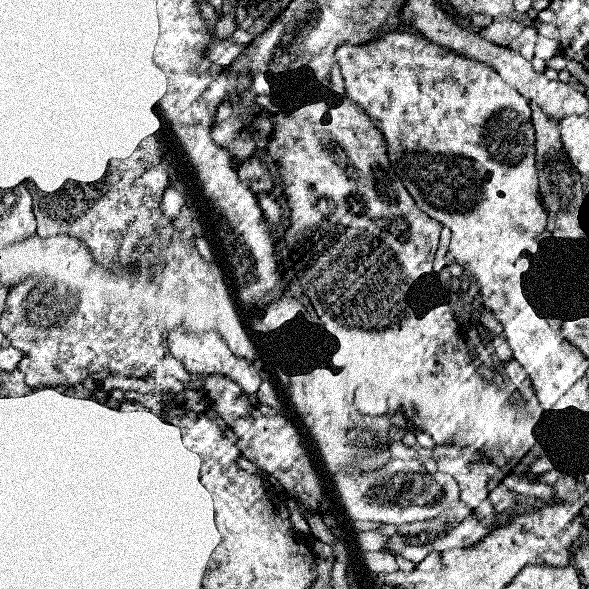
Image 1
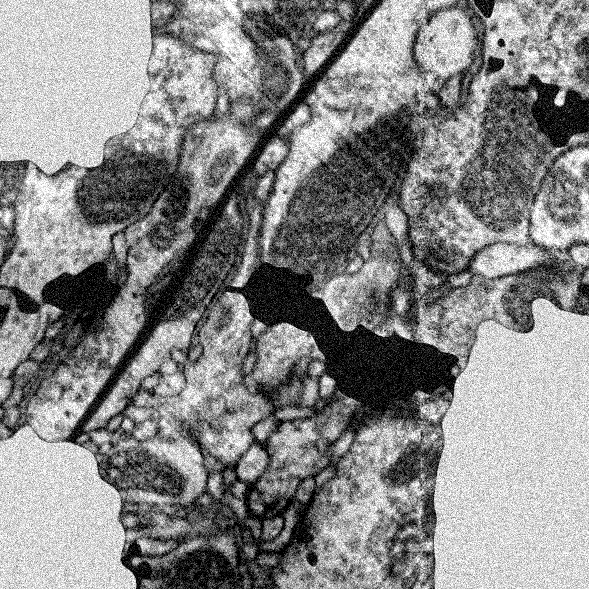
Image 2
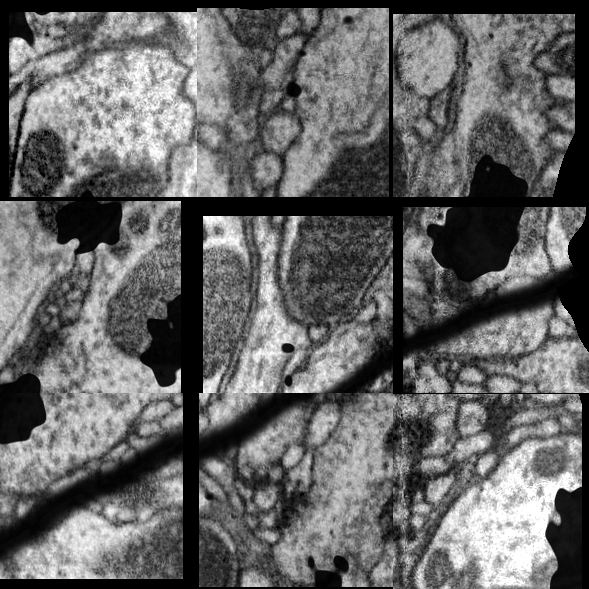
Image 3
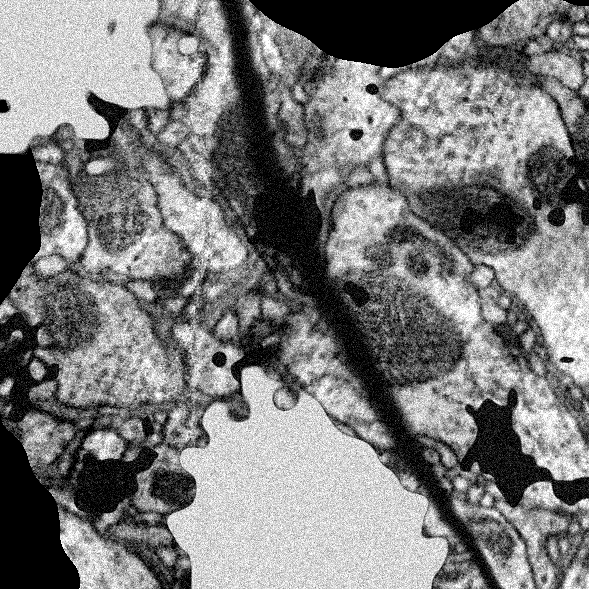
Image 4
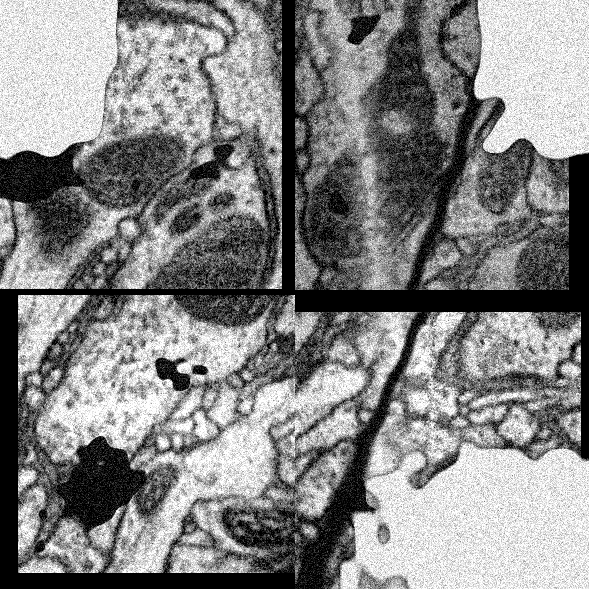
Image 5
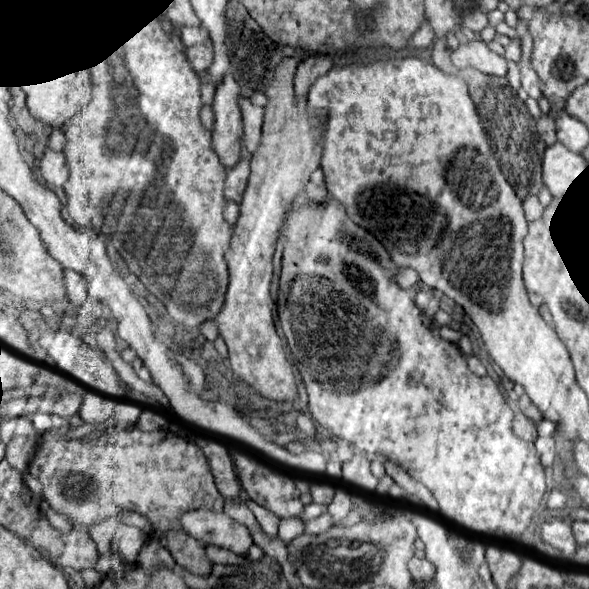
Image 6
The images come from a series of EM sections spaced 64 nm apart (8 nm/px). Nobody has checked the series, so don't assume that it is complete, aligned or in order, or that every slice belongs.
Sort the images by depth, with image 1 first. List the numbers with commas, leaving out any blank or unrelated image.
1, 2, 3, 4, 5, 6

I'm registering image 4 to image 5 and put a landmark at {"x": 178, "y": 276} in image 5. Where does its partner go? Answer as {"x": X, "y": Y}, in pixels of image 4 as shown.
{"x": 425, "y": 329}

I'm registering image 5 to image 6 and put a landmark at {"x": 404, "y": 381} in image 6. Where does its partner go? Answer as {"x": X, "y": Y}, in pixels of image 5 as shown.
{"x": 174, "y": 320}

